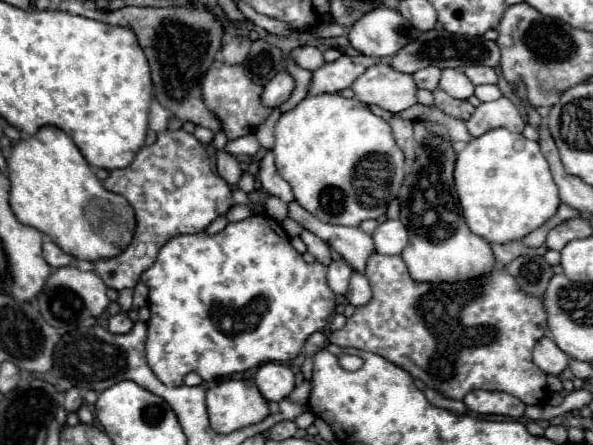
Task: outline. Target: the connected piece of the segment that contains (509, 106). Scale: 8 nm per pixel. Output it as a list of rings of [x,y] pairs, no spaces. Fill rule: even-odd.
[[[500,97],[490,103],[482,103],[474,111],[474,115],[466,121],[466,125],[474,137],[480,137],[486,131],[496,129],[496,127],[506,127],[512,133],[522,133],[526,127],[518,107],[506,97]]]

